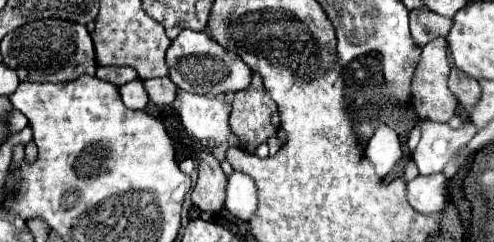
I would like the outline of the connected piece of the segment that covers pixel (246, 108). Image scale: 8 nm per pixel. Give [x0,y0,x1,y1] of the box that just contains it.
[230,73,280,153]

